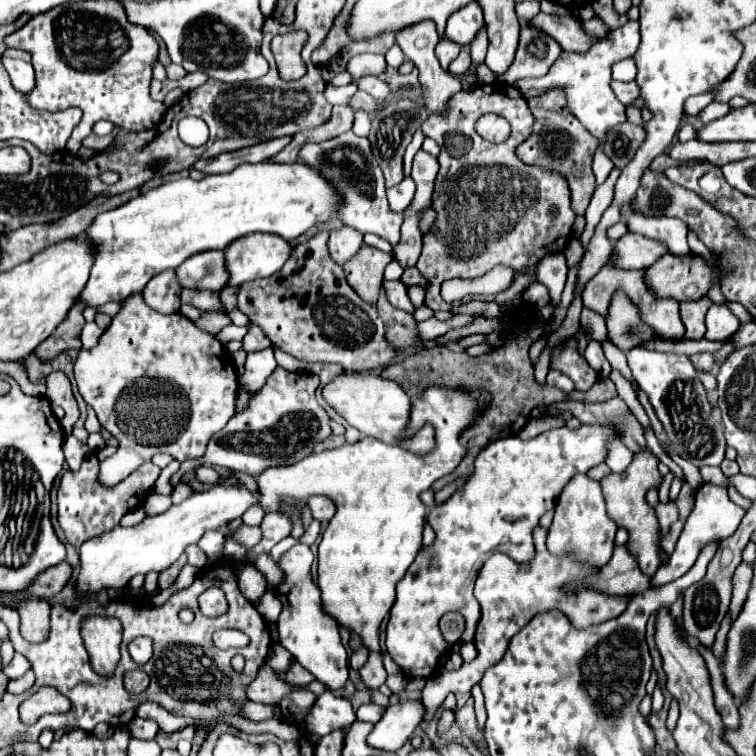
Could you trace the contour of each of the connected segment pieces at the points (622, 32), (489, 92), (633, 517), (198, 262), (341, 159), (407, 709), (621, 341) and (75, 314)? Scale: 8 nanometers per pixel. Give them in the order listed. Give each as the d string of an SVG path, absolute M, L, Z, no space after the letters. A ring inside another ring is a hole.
M629 20L625 26L607 32L607 36L597 40L587 52L575 54L575 52L563 50L561 56L551 66L551 70L547 72L547 76L535 80L535 84L515 84L515 88L519 88L519 92L525 94L525 96L533 88L535 90L557 88L557 90L561 90L565 94L569 112L575 118L579 118L579 122L599 140L599 148L597 148L597 154L593 158L593 172L595 172L597 184L603 184L605 178L609 176L611 168L613 168L611 160L603 154L605 132L613 124L619 124L619 122L625 120L625 106L617 100L615 92L611 90L611 66L615 64L615 60L623 60L623 58L633 56L637 52L637 46L639 46L639 24Z
M483 84L483 86L475 86L471 92L457 92L455 96L451 96L449 104L447 104L447 112L443 114L431 114L421 130L427 138L433 138L439 146L441 146L441 154L437 156L441 168L439 174L435 178L435 190L433 190L433 204L431 208L435 210L435 222L431 224L429 232L423 234L423 250L421 256L415 264L415 268L425 276L427 280L427 296L425 296L425 306L431 310L451 310L457 308L461 304L465 304L465 300L459 302L445 302L439 294L443 280L447 278L475 278L481 276L485 272L489 272L493 266L497 264L509 264L517 270L525 268L525 274L517 274L515 284L497 294L495 302L497 304L515 304L515 318L525 318L525 310L519 310L519 306L525 306L523 300L523 292L537 282L537 264L539 260L549 252L549 250L563 250L565 244L569 244L571 238L571 228L575 222L575 212L571 208L569 202L569 186L567 182L557 176L551 170L545 168L535 168L535 166L527 166L523 164L517 156L515 156L515 148L527 140L527 136L531 134L531 124L533 124L533 114L527 108L527 100L521 94L515 94L513 88L509 88L507 84ZM487 112L495 112L503 118L509 120L511 124L511 136L501 142L501 144L493 144L487 140L481 140L481 136L475 132L473 124L479 116L487 114ZM557 206L559 208L559 216L551 218L549 208Z
M643 448L641 452L637 452L633 456L633 460L631 460L631 464L627 466L625 472L621 472L621 474L611 472L609 476L605 476L601 480L607 514L609 514L611 520L617 522L617 526L623 526L623 528L629 530L627 546L631 548L631 552L635 552L635 556L639 556L639 568L647 576L653 576L657 572L657 568L661 566L659 546L657 546L659 522L657 522L655 510L645 502L645 494L651 488L659 488L661 482L663 482L663 476L659 474L657 464L659 464L659 458L649 448Z
M201 252L183 262L177 268L177 276L185 288L223 290L227 272L223 272L223 252Z
M343 132L341 136L329 138L325 142L317 144L305 144L299 150L299 160L303 164L309 164L309 168L315 168L339 194L339 212L337 218L343 224L349 224L357 228L359 232L373 232L383 238L387 238L391 244L397 244L399 240L399 228L403 224L403 212L391 212L391 206L385 198L385 184L383 184L383 172L379 168L377 158L371 152L371 144L367 138L361 138L357 134Z
M403 700L389 706L383 718L375 724L367 742L373 748L383 748L389 752L399 750L409 740L413 730L423 722L425 712L423 700Z
M615 292L611 300L607 328L609 340L621 350L631 350L639 346L643 340L655 338L651 328L647 328L639 320L639 310L631 304L631 300L623 292Z
M75 304L67 318L55 328L55 332L35 348L35 356L41 360L53 360L61 352L71 348L81 348L81 328L83 328L83 304Z

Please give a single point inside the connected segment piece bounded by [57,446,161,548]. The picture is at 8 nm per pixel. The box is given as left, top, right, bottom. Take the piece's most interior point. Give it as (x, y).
(84, 508)

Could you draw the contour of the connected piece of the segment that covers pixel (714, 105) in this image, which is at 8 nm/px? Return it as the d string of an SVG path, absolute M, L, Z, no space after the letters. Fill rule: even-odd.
M711 102L707 108L701 110L699 116L701 116L703 122L709 122L709 120L715 120L715 118L725 116L729 110L731 110L731 108L729 108L729 104L725 104L725 102Z

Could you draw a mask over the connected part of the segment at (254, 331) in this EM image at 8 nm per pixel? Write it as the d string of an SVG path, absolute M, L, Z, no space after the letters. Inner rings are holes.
M249 322L249 332L243 338L243 350L245 352L255 352L255 350L265 350L271 346L271 340L267 338L267 334L253 322Z

